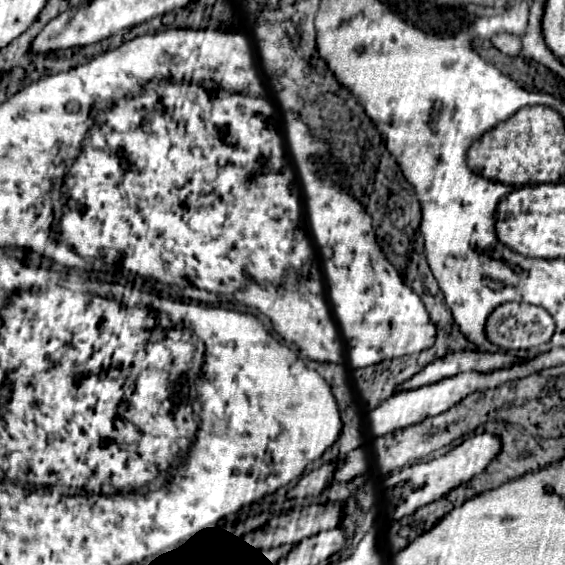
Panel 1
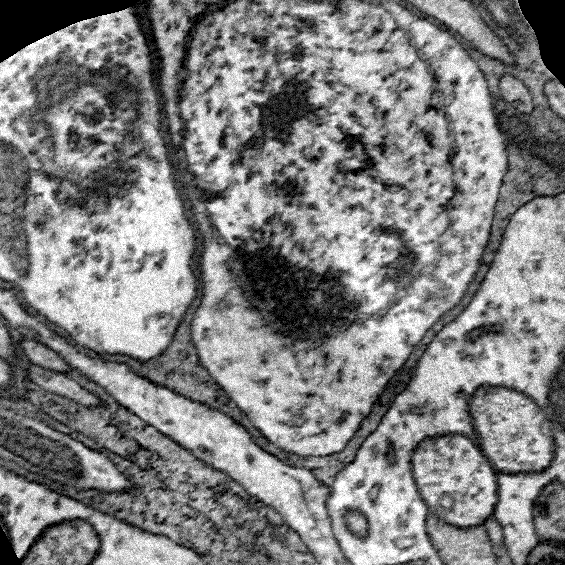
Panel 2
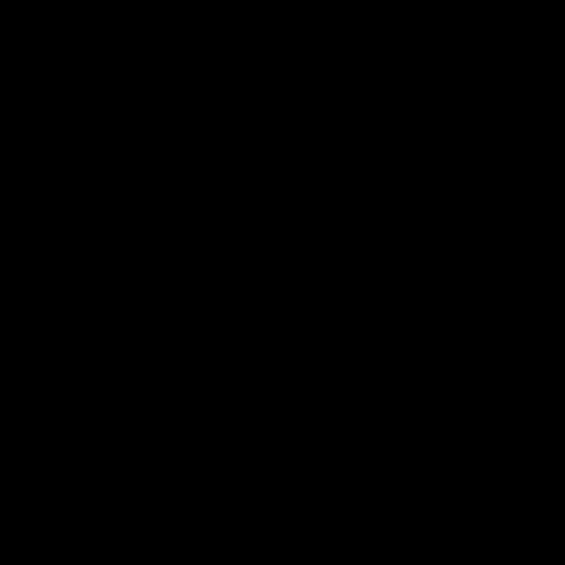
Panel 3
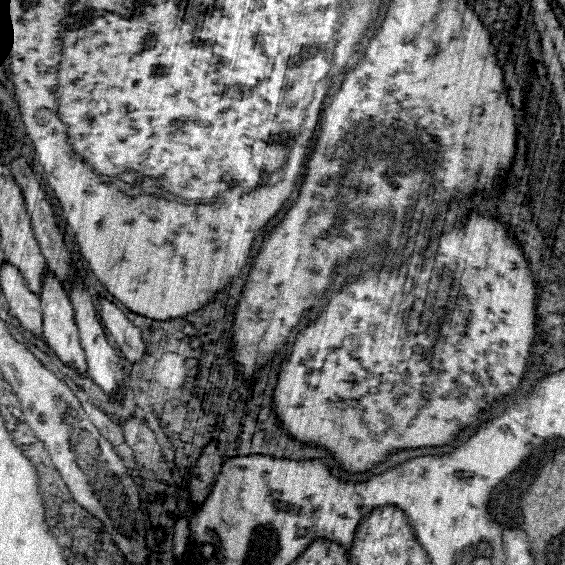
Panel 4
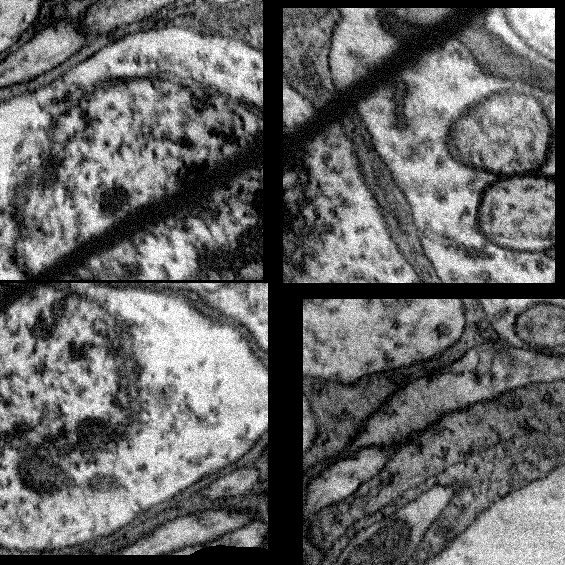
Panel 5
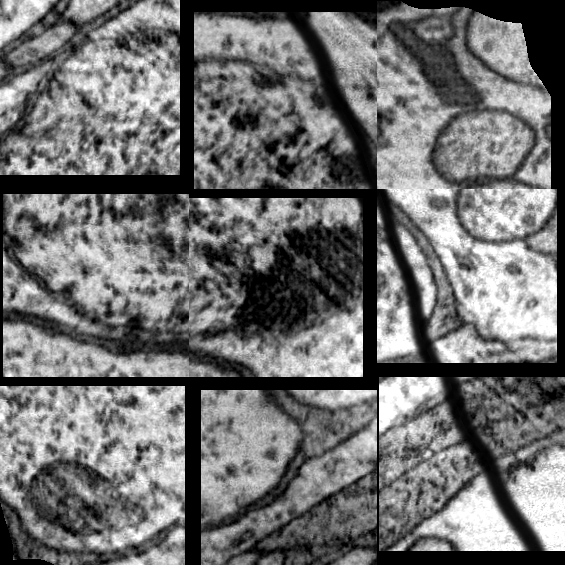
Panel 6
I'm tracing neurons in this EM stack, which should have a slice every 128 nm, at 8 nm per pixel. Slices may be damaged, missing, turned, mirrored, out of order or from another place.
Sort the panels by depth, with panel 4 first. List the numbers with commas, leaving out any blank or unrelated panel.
4, 1, 5, 2, 6

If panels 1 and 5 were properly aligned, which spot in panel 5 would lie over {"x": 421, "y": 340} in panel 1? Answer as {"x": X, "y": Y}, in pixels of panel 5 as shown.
{"x": 448, "y": 337}

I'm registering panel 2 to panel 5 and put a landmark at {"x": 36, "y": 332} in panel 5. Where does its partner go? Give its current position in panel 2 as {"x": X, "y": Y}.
{"x": 118, "y": 117}

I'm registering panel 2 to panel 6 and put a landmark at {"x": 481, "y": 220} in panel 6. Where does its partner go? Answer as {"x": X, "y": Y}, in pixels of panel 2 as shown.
{"x": 426, "y": 453}

